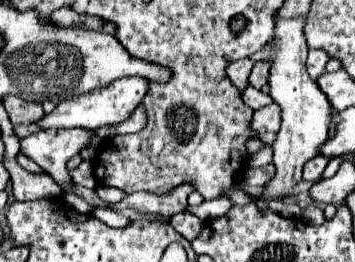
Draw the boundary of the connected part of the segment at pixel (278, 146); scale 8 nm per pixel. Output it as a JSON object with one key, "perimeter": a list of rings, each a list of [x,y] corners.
{"perimeter":[[[302,17],[298,19],[282,19],[276,23],[276,31],[274,31],[274,47],[270,47],[270,43],[258,51],[256,55],[252,55],[252,61],[272,61],[272,69],[270,69],[270,95],[272,99],[282,107],[282,127],[278,131],[276,141],[272,143],[272,151],[274,151],[274,165],[276,165],[276,175],[264,185],[264,191],[256,197],[256,207],[266,213],[268,211],[268,201],[276,199],[282,201],[286,197],[286,193],[290,193],[302,179],[302,167],[306,161],[310,161],[312,157],[320,155],[320,147],[328,141],[330,137],[330,123],[332,123],[332,103],[328,101],[328,97],[320,91],[318,83],[314,79],[310,79],[308,71],[306,71],[306,57],[308,57],[308,47],[306,47],[306,39],[302,33],[304,27]]]}

